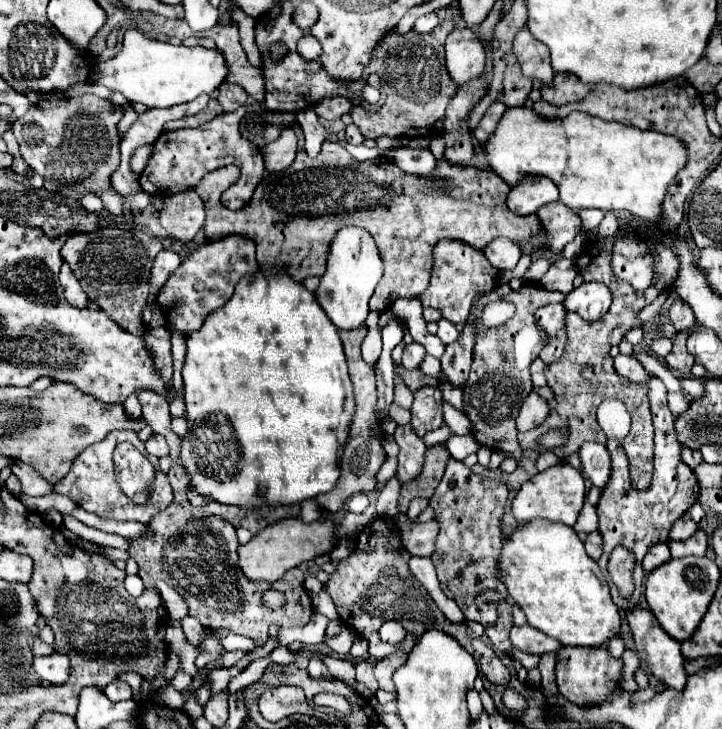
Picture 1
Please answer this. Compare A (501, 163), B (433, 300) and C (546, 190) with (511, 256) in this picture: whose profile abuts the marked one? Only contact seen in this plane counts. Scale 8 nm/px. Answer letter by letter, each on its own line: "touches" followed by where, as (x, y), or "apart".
A: apart
B: touches (489, 262)
C: apart

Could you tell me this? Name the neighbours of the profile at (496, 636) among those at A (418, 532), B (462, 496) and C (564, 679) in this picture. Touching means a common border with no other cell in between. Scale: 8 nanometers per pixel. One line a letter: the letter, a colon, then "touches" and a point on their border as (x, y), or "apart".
A: apart
B: touches (496, 611)
C: apart

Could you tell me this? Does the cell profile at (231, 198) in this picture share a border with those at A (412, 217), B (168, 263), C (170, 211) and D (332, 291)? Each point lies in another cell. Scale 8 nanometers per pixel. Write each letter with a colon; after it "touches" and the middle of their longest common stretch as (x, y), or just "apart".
A: touches (227, 188)
B: apart
C: touches (178, 192)
D: apart

